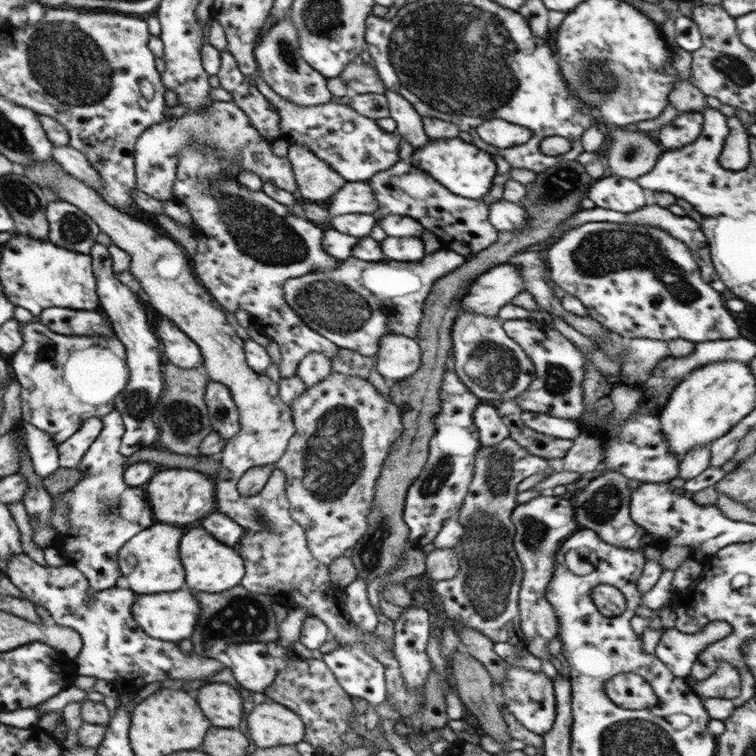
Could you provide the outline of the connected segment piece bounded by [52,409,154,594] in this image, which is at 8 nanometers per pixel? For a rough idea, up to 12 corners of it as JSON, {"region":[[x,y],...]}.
{"region":[[114,409],[53,496],[69,527],[52,547],[116,586],[120,550],[154,524],[144,487],[126,482],[126,432]]}

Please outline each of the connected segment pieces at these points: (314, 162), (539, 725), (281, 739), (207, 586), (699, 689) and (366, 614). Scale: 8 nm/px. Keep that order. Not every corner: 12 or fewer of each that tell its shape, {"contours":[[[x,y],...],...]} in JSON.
{"contours":[[[306,145],[287,157],[305,201],[328,200],[346,184]],[[507,664],[500,706],[541,738],[557,704],[543,672]],[[276,701],[246,718],[258,748],[303,742],[305,724]],[[204,528],[184,534],[186,584],[224,592],[241,584],[243,558]],[[720,661],[711,677],[686,682],[700,698],[727,700],[741,695],[738,669]],[[368,582],[345,586],[345,607],[357,628],[373,632],[378,619]]]}

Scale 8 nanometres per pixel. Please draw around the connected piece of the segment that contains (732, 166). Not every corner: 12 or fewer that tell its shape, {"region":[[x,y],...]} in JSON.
{"region":[[736,115],[728,117],[729,135],[719,163],[726,170],[751,164],[749,133]]}

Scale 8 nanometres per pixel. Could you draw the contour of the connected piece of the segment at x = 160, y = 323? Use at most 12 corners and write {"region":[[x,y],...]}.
{"region":[[164,316],[156,322],[165,362],[203,365],[199,346]]}

